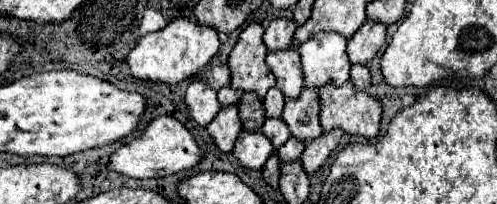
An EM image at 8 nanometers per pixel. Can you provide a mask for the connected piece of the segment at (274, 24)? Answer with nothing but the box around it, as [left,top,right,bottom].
[263,17,295,51]

